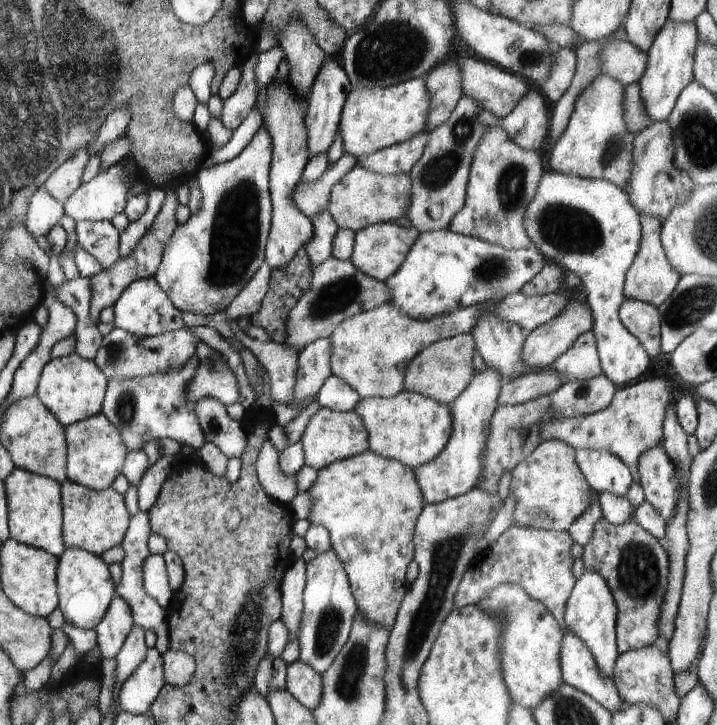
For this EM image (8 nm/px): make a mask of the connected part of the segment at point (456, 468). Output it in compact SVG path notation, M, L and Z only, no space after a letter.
M487 365L473 373L468 387L449 406L453 417L453 428L446 447L435 460L422 464L413 470L426 505L439 504L454 499L477 488L483 479L483 458L489 438L492 416L497 410L499 395L503 386L501 375Z

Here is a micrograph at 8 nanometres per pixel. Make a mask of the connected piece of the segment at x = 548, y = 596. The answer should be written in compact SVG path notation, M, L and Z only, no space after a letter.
M517 525L510 527L496 544L484 549L467 569L453 597L454 607L475 605L490 590L500 584L511 583L523 589L527 596L538 600L554 616L562 631L570 633L565 624L565 609L577 582L572 573L575 562L571 558L573 543L568 531L544 531Z

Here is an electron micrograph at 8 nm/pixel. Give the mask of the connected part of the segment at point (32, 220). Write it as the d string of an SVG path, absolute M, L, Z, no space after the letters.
M42 186L30 198L23 226L32 237L39 238L48 235L64 215L63 204L57 202Z

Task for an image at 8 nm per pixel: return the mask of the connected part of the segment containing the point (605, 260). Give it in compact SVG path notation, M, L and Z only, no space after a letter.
M551 171L543 172L535 196L529 201L523 218L523 228L547 262L556 263L562 270L573 272L582 281L586 290L586 304L593 315L593 328L602 374L617 386L637 381L650 367L650 358L642 344L622 325L618 310L625 300L623 287L625 275L634 263L641 242L639 214L632 207L625 191L605 179L584 179Z

